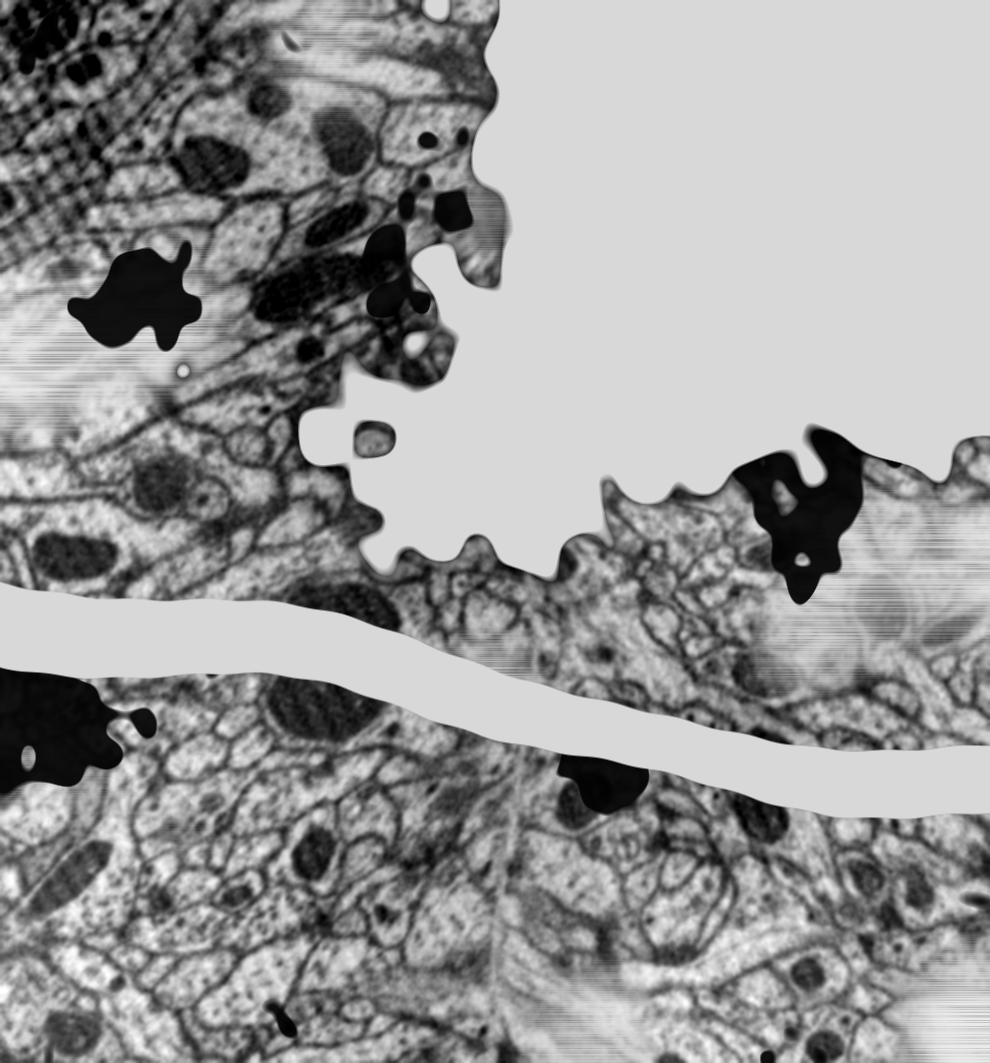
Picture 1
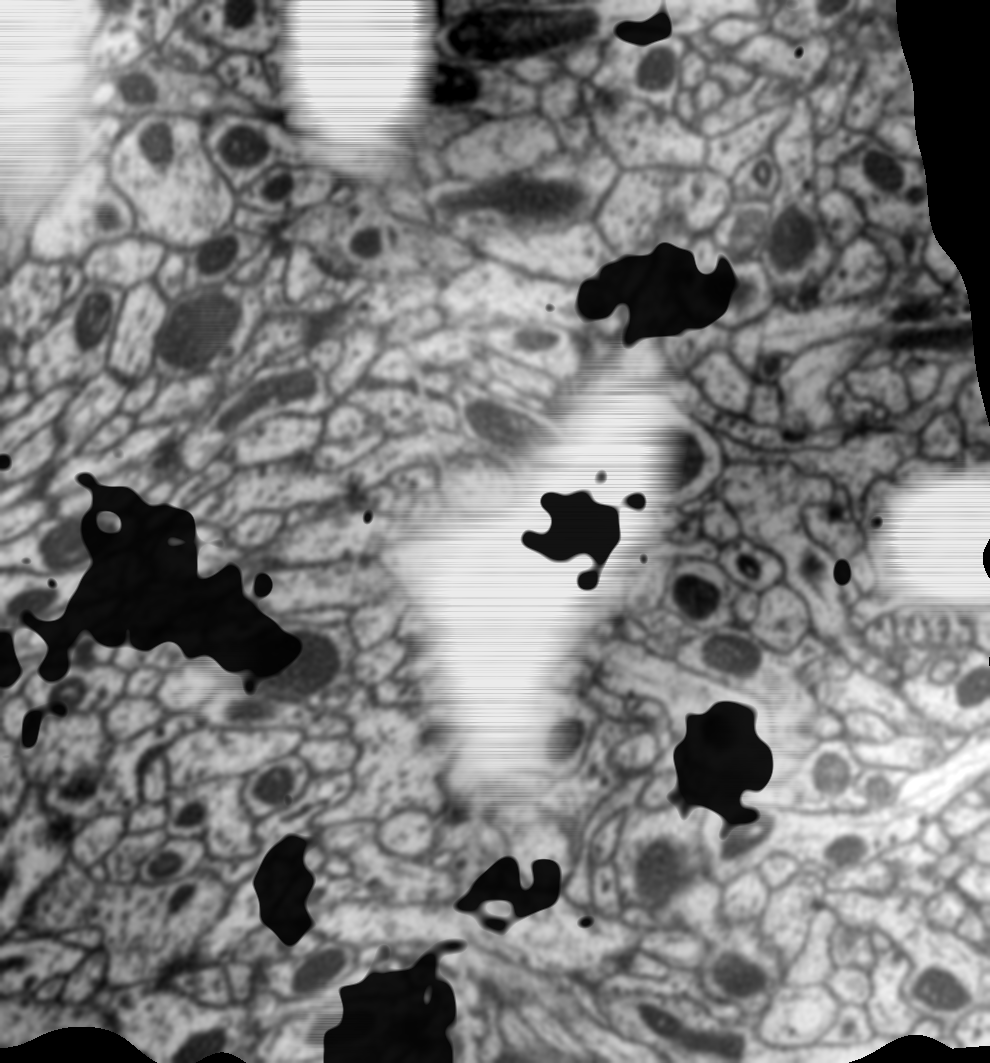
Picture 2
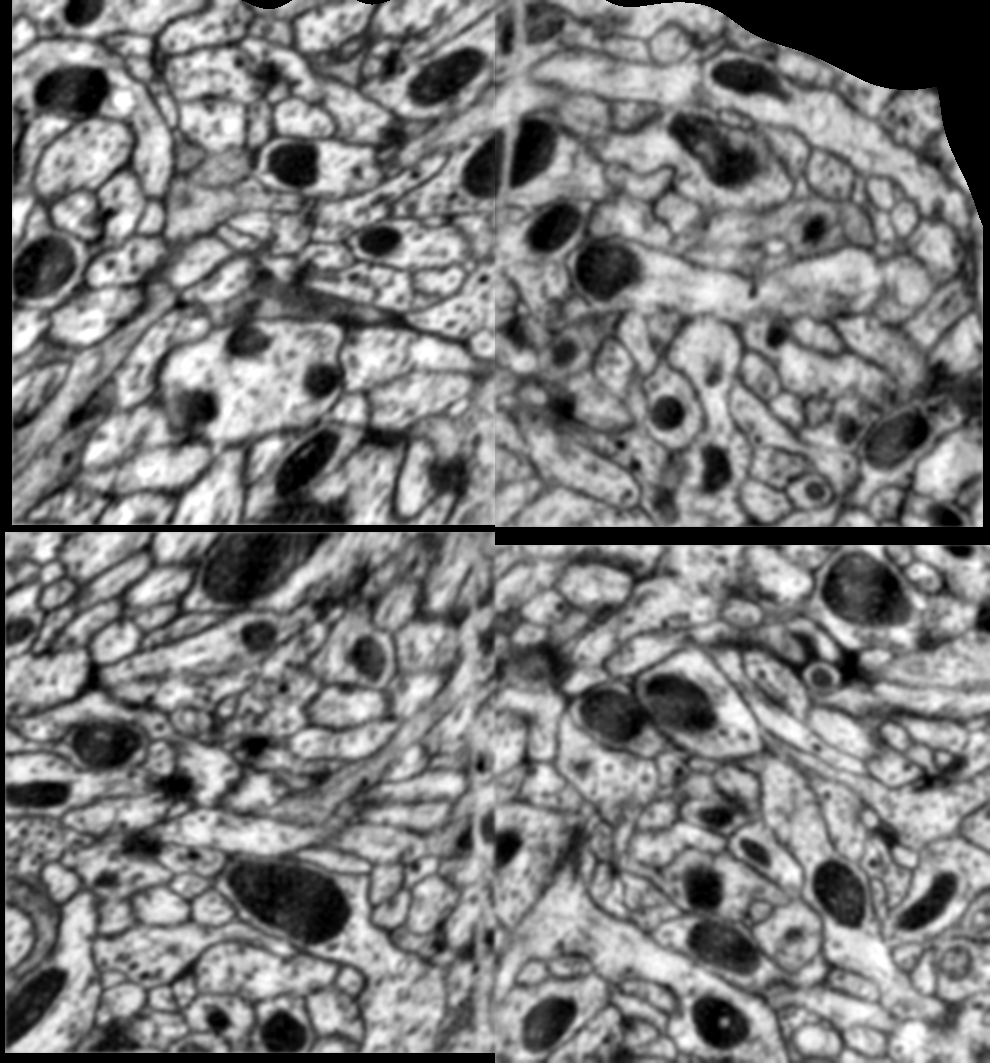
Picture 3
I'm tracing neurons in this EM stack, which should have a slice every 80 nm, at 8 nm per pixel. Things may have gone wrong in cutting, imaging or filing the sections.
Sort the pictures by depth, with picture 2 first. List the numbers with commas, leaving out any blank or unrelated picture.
2, 3, 1

